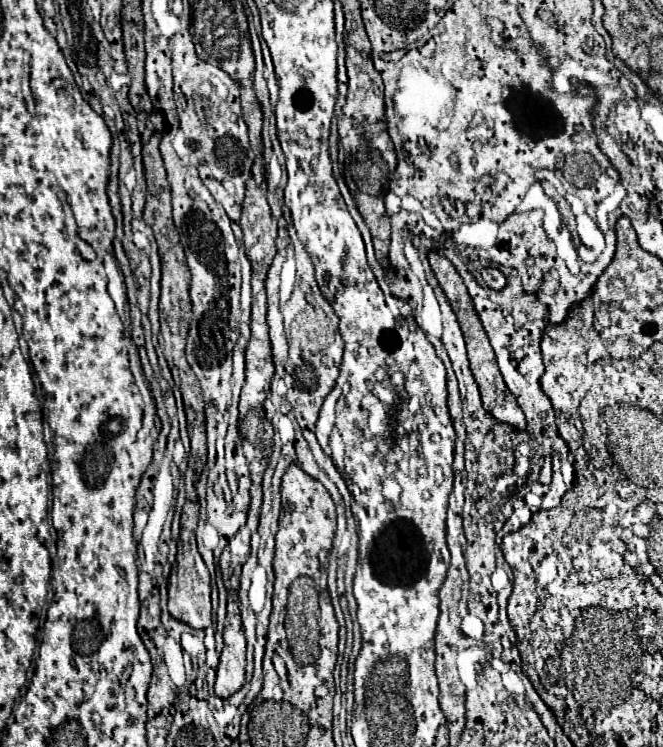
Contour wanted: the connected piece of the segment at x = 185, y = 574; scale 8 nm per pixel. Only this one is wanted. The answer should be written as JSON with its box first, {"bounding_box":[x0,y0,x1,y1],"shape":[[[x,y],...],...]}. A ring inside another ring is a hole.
{"bounding_box":[169,570,211,628],"shape":[[[171,570],[169,614],[191,628],[211,626],[211,586],[207,570]]]}

